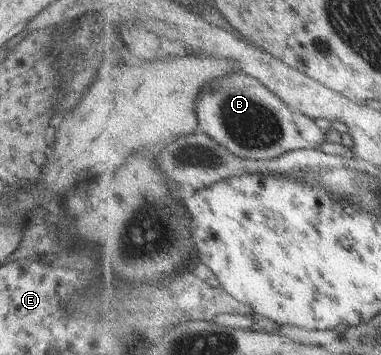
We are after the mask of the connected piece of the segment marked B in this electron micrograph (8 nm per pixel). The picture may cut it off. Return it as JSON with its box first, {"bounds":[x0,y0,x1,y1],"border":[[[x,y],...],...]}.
{"bounds":[199,74,327,161],"border":[[[235,74],[221,78],[217,84],[215,92],[203,94],[199,102],[199,120],[203,130],[235,156],[268,161],[288,151],[315,148],[322,138],[327,141],[313,119],[295,112],[255,77]]]}

